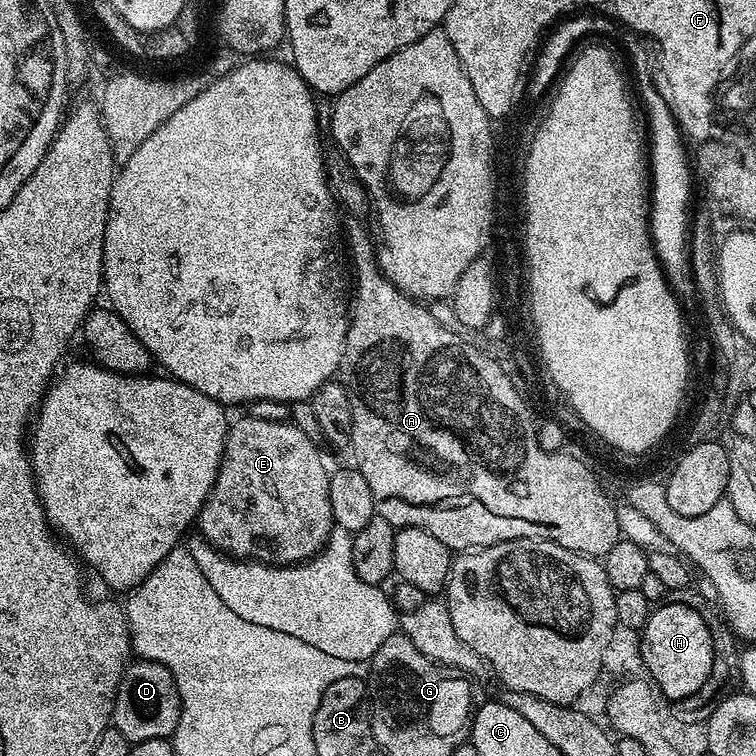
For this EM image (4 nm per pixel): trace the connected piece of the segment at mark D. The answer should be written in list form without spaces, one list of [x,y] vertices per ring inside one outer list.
[[[133,659],[122,674],[112,724],[132,744],[147,740],[168,740],[178,726],[180,695],[172,672],[153,660]]]

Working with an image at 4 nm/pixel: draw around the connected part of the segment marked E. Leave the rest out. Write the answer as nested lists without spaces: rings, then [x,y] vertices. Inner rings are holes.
[[[233,419],[224,438],[224,453],[214,486],[198,517],[198,532],[219,552],[238,560],[287,566],[302,564],[319,554],[331,534],[330,468],[320,457],[318,444],[293,422]]]

